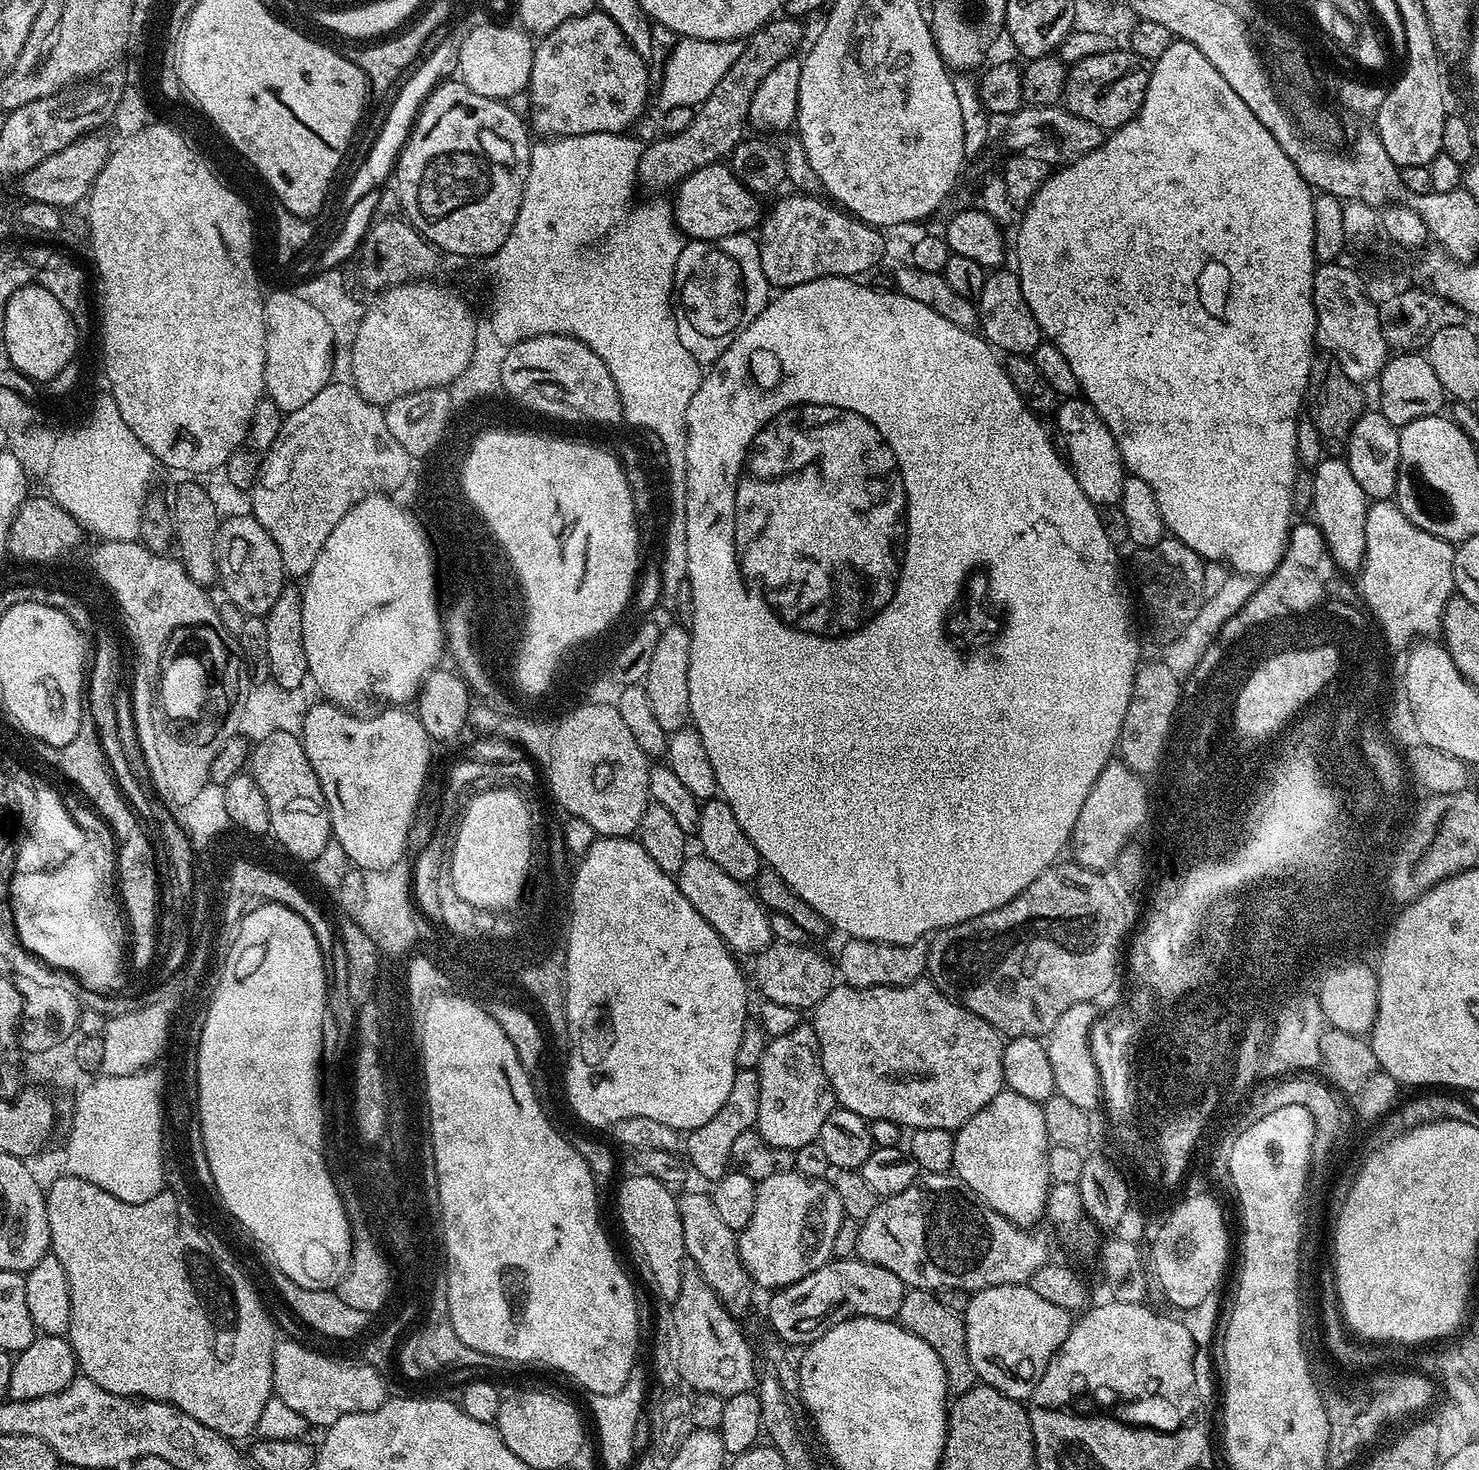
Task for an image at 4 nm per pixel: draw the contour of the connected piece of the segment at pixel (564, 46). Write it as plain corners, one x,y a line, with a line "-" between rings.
593,10
562,22
562,26
547,33
541,40
535,45
533,68
526,89
526,97
532,103
531,127
535,131
537,128
539,135
544,138
599,132
627,133
631,129
628,127
643,114
644,103
650,100
649,65
635,52
634,46
628,43
622,30
614,24
614,19
601,10

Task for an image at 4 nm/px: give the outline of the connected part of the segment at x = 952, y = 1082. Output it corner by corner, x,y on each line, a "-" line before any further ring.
927,979
897,988
852,988
840,982
816,1005
811,1016
810,1023
820,1043
822,1070
826,1070
836,1103
846,1110
854,1110
863,1120
892,1120
908,1130
958,1130
998,1093
1005,1091
1002,1074
1005,1041
1000,1033
990,1022
951,1000

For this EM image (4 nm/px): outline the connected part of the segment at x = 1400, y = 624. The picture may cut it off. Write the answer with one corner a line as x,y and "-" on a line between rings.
1392,500
1369,503
1366,554
1364,567
1358,573
1358,592
1371,610
1383,639
1392,648
1407,649
1417,638
1440,632
1444,607
1456,592
1455,557
1456,548
1449,541
1411,524

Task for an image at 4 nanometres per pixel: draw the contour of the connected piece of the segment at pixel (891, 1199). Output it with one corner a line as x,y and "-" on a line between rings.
924,1174
906,1190
885,1196
877,1203
876,1209
860,1225
856,1256
874,1266
890,1270
890,1274
898,1274
898,1278
902,1278
909,1289
965,1288
971,1294
990,1286
1028,1282
1039,1267
1049,1263
1048,1240
1036,1231
1040,1230
1029,1230
1021,1228
1019,1224
1012,1224
989,1204
983,1204
960,1181
959,1176

